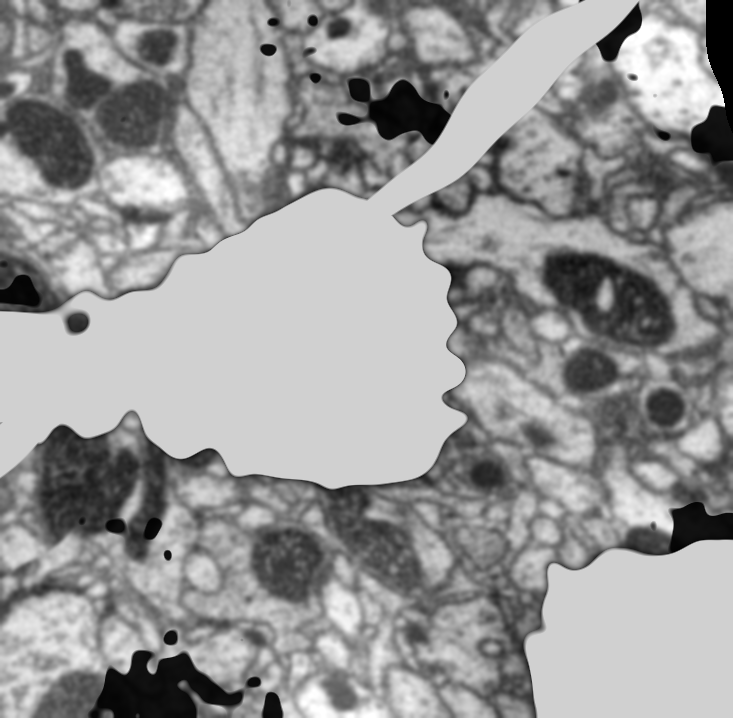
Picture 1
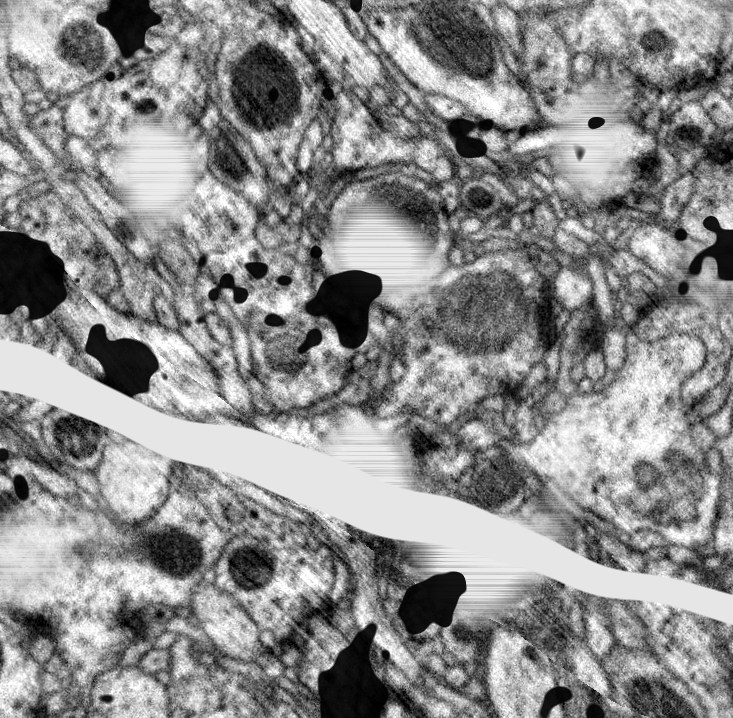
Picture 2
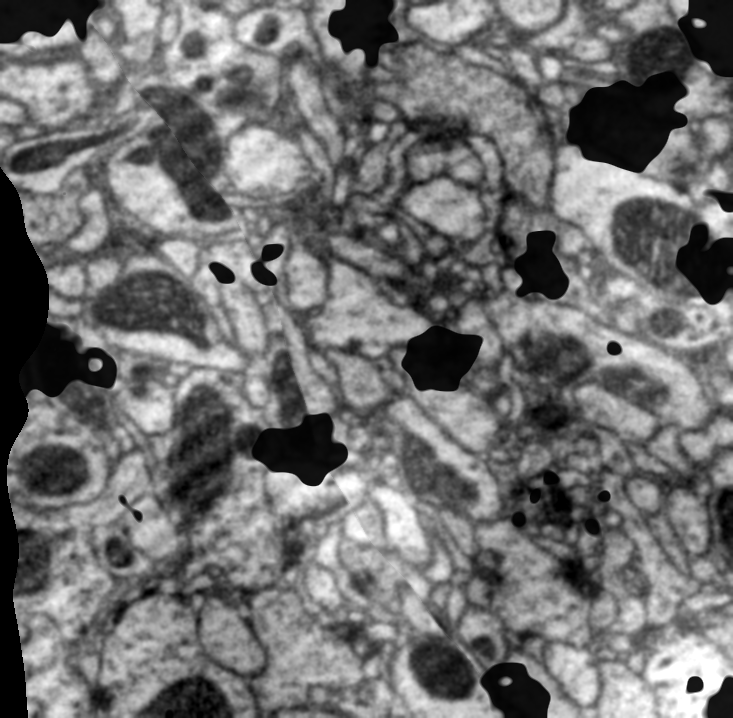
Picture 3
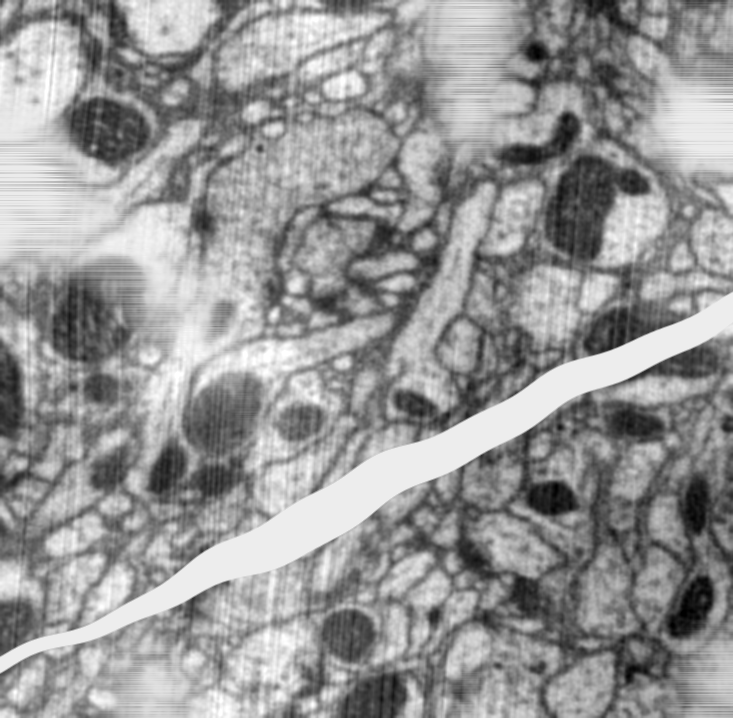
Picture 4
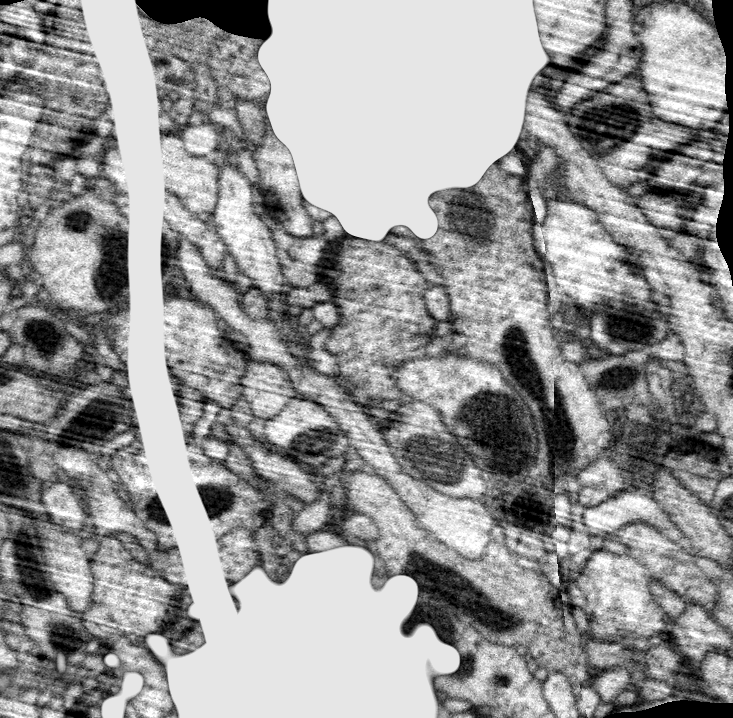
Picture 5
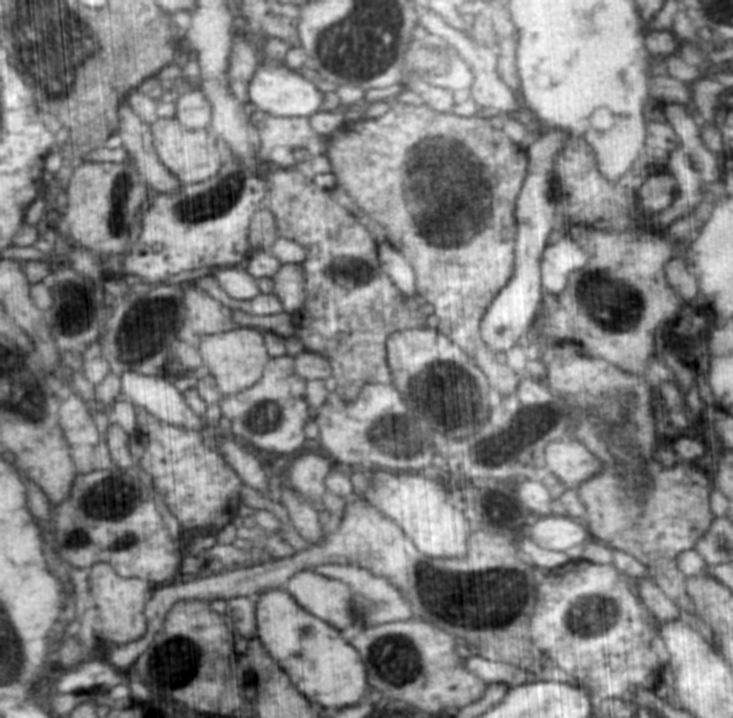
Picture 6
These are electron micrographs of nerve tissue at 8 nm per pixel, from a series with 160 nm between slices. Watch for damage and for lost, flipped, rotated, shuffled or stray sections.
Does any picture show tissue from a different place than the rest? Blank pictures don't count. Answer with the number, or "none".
2

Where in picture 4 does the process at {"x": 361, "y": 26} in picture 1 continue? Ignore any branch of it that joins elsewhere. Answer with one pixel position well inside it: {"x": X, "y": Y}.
{"x": 348, "y": 85}

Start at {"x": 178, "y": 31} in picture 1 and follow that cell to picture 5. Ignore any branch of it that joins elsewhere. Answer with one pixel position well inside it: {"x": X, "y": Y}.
{"x": 198, "y": 140}

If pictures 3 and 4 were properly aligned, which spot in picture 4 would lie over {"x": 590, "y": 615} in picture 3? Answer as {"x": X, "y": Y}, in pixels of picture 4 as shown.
{"x": 191, "y": 708}

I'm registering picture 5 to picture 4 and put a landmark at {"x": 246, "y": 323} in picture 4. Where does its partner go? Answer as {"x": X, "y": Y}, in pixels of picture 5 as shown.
{"x": 493, "y": 351}

